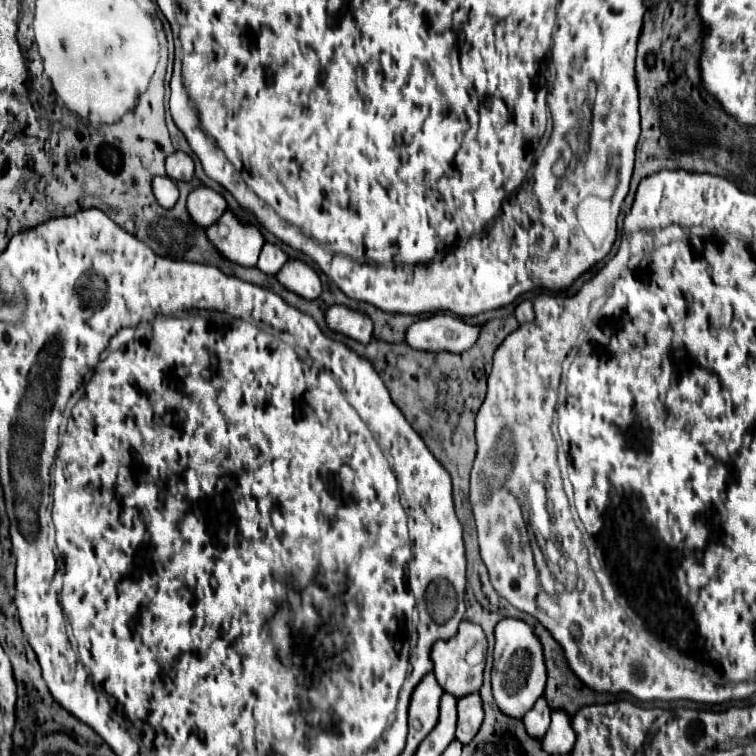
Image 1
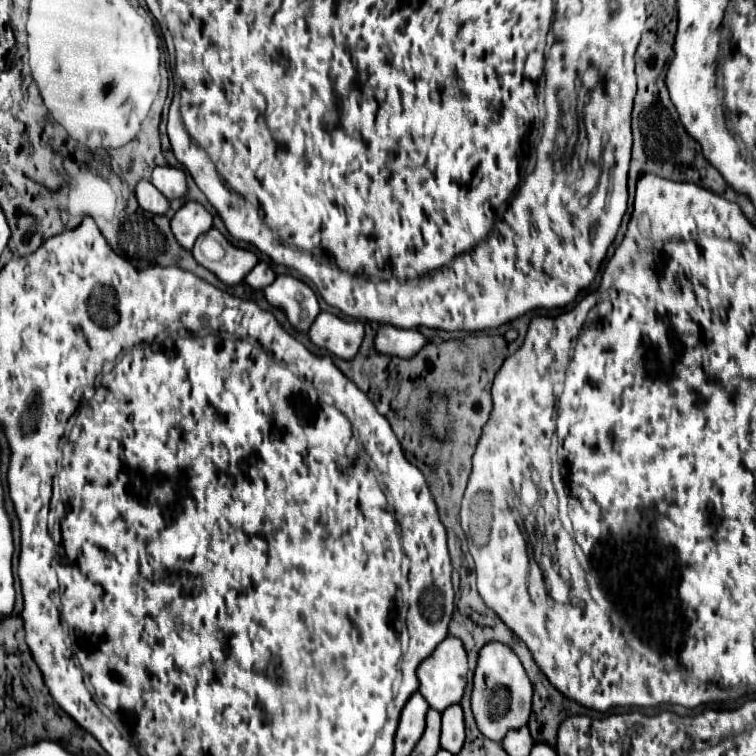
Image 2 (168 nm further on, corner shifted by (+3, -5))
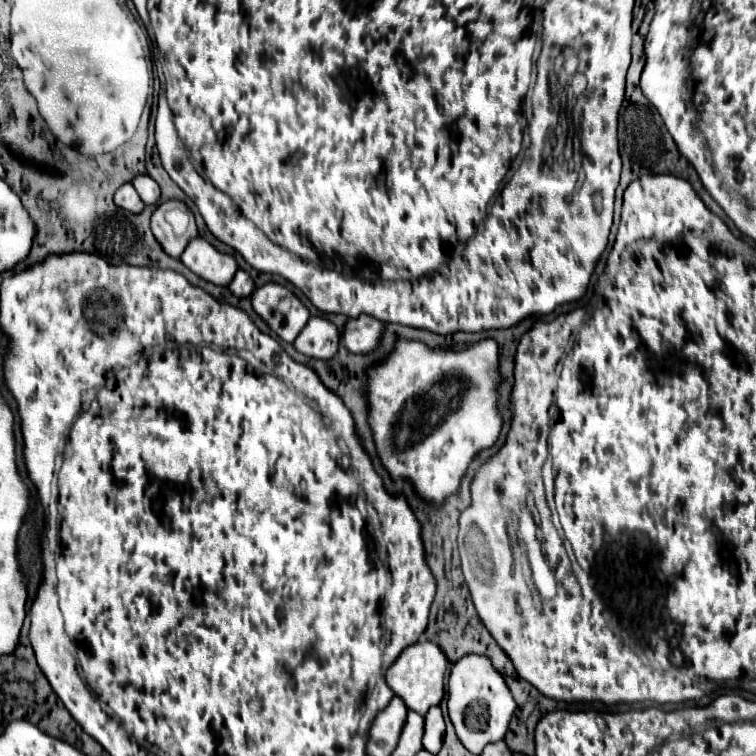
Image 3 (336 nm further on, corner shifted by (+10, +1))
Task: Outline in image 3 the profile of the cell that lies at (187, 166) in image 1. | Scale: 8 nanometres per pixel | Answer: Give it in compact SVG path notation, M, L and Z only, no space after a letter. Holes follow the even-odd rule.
M148 174L134 176L132 184L134 184L138 196L144 200L144 204L156 204L160 200L160 186Z

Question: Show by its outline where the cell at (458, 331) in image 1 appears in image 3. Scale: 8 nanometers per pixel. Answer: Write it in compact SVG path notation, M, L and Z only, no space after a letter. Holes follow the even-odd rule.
M360 314L358 318L350 318L346 330L342 334L342 344L356 354L370 354L380 348L384 324L370 314Z

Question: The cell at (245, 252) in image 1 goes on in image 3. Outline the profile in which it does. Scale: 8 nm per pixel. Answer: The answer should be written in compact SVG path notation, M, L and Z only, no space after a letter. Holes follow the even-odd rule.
M196 236L190 240L190 244L182 252L180 260L184 262L184 266L188 266L200 278L204 278L212 284L218 284L218 286L228 286L232 276L238 270L234 256L218 252L202 236Z

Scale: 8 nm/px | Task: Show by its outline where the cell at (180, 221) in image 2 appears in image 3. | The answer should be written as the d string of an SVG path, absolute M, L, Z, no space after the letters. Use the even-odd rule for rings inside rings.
M180 200L162 202L154 210L152 232L162 248L174 258L180 258L188 240L198 234L192 210Z

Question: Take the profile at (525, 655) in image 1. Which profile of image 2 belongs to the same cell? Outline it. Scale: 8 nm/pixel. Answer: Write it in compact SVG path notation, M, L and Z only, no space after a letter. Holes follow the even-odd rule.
M489 642L479 650L477 668L473 674L473 692L471 692L471 710L477 722L479 732L493 742L501 742L509 730L517 730L527 724L531 714L531 696L533 686L515 654L501 642Z

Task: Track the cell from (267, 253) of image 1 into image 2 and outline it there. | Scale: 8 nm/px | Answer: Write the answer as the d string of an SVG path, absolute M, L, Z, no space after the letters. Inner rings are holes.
M259 262L259 264L245 276L243 282L247 282L247 286L251 286L251 288L255 288L255 290L261 290L261 288L269 286L273 280L275 280L273 270L271 270L265 262Z

